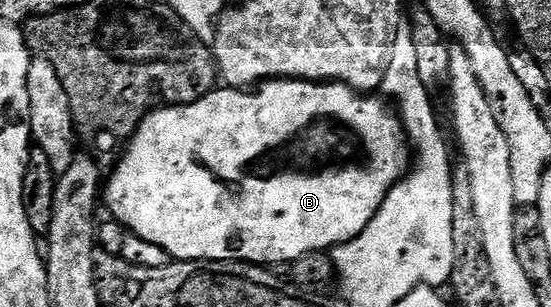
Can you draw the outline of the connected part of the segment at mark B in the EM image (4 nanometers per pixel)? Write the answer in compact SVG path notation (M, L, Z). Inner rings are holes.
M274 78L267 82L261 82L255 89L217 88L212 93L207 94L205 98L198 99L197 102L191 102L185 106L165 106L161 109L153 110L151 114L146 115L136 130L136 133L132 135L130 141L127 143L127 146L129 145L128 151L126 151L126 146L126 149L123 151L123 154L125 153L124 159L117 164L116 171L112 174L112 179L109 182L107 179L106 189L103 191L102 198L105 203L108 201L108 210L112 213L109 215L115 221L131 231L135 237L146 240L155 246L162 247L167 252L169 259L179 260L181 262L250 262L265 268L272 268L275 262L291 264L291 262L298 260L302 256L331 251L332 247L340 246L342 243L349 242L358 237L366 228L366 224L370 224L370 220L374 220L378 208L382 208L386 196L396 187L396 183L400 181L402 177L402 169L400 170L400 138L402 142L402 127L397 115L389 107L388 110L376 99L376 96L365 96L363 93L350 89L349 86L343 86L340 82L305 82L298 78Z

